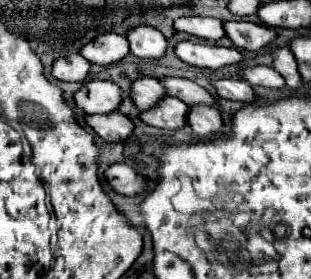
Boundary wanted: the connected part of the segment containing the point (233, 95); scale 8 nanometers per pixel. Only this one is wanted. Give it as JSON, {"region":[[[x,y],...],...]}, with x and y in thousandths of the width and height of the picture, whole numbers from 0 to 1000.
{"region":[[[691,287],[685,315],[691,315],[698,344],[730,351],[730,358],[768,358],[768,366],[820,358],[807,308],[781,287]]]}

